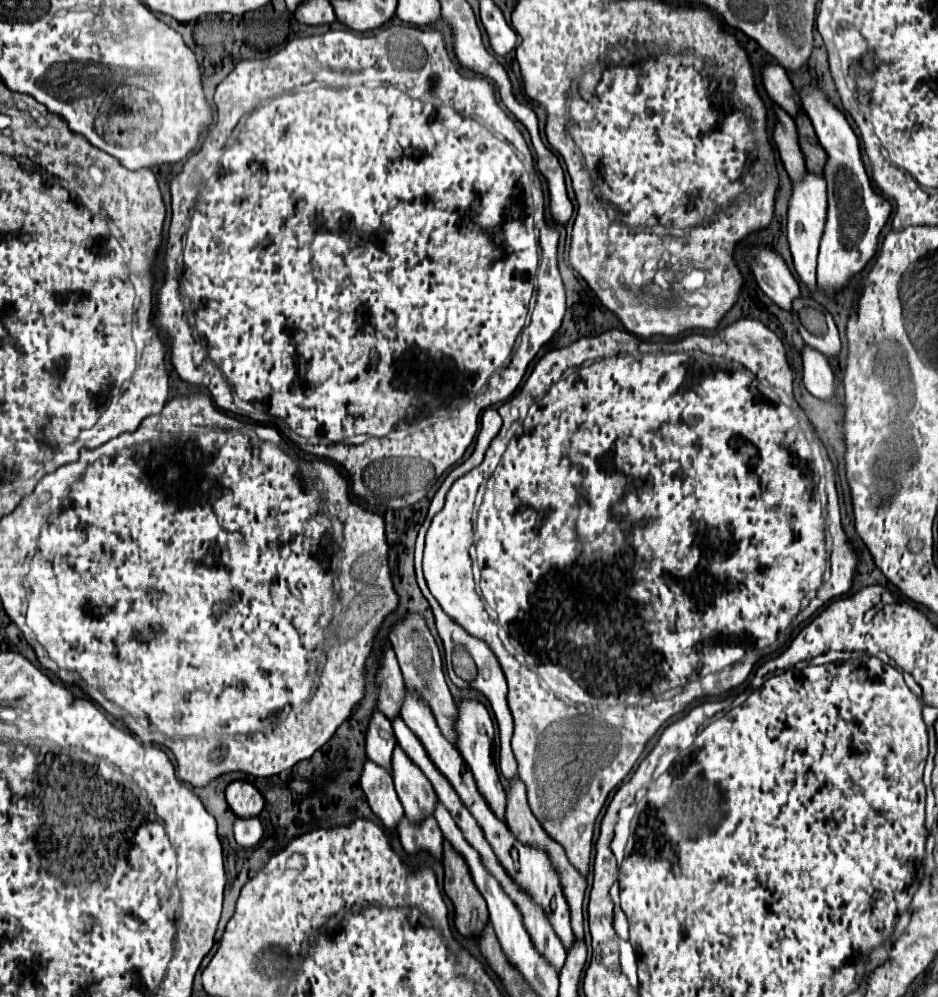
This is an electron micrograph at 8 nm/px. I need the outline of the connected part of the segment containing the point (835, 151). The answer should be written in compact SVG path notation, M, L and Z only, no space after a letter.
M809 82L797 88L797 96L801 100L803 110L813 122L819 144L827 152L823 176L827 182L829 206L827 206L827 220L819 246L817 286L823 288L825 294L833 294L841 290L853 274L861 272L865 264L873 258L877 250L879 232L891 214L891 204L883 196L873 192L871 180L861 160L859 138L849 126L845 114L829 100L829 96L821 90L821 86L817 82Z

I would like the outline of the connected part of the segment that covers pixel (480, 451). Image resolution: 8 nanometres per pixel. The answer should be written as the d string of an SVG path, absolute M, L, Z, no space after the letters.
M487 408L481 418L481 428L479 428L479 434L475 440L475 450L473 450L473 452L477 452L477 464L481 464L485 450L489 448L491 440L499 434L499 430L501 430L501 416L497 414L495 408Z

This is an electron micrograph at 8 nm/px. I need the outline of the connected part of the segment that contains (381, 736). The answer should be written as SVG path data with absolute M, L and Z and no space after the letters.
M373 710L369 726L367 726L367 734L365 734L367 756L389 770L389 756L393 754L395 742L397 740L393 740L393 730L387 716L379 710Z

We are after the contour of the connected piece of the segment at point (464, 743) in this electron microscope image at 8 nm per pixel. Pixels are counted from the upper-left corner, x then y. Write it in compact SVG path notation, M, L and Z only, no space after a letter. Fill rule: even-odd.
M459 700L455 704L457 704L457 716L453 722L453 730L457 734L457 748L473 772L479 792L485 796L485 800L489 802L493 812L497 812L497 816L505 818L503 816L505 814L505 790L499 782L499 772L497 772L497 766L493 760L493 722L489 718L489 712L479 700ZM479 728L485 728L485 734L479 734Z

